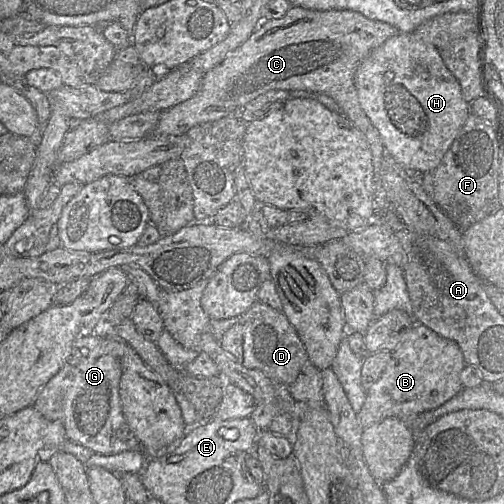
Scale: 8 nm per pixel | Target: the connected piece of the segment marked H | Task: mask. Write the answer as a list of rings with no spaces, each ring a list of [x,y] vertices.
[[[413,32],[398,33],[387,39],[379,47],[375,48],[357,67],[354,82],[360,105],[371,123],[379,131],[386,153],[410,172],[417,172],[423,175],[429,170],[435,168],[441,162],[444,154],[451,146],[470,113],[470,103],[465,100],[459,81],[445,65],[439,50],[430,43],[425,43],[416,39]]]

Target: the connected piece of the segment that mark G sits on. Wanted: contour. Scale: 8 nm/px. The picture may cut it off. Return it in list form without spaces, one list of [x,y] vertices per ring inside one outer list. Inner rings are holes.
[[[81,335],[74,341],[70,356],[64,366],[40,390],[34,401],[34,408],[46,419],[61,422],[69,440],[91,449],[94,453],[109,455],[140,450],[141,444],[130,429],[122,410],[120,358],[124,351],[125,342],[116,337]]]

